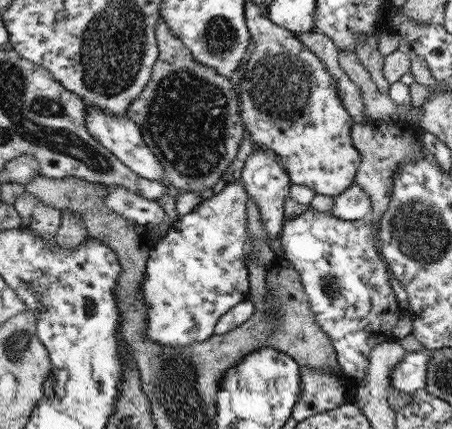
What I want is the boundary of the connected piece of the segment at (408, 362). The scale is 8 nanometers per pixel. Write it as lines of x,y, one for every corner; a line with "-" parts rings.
428,349
405,353
390,372
389,390
398,390
401,394
413,395
426,386
428,378
428,362
431,353

